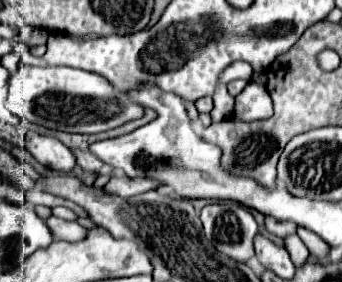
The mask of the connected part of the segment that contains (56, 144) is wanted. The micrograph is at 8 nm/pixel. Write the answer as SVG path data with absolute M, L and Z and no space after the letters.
M32 130L24 132L24 142L28 152L44 166L58 170L58 172L72 172L72 168L76 166L74 162L74 154L70 152L70 148L66 148L60 140L52 138L52 136L40 136Z

